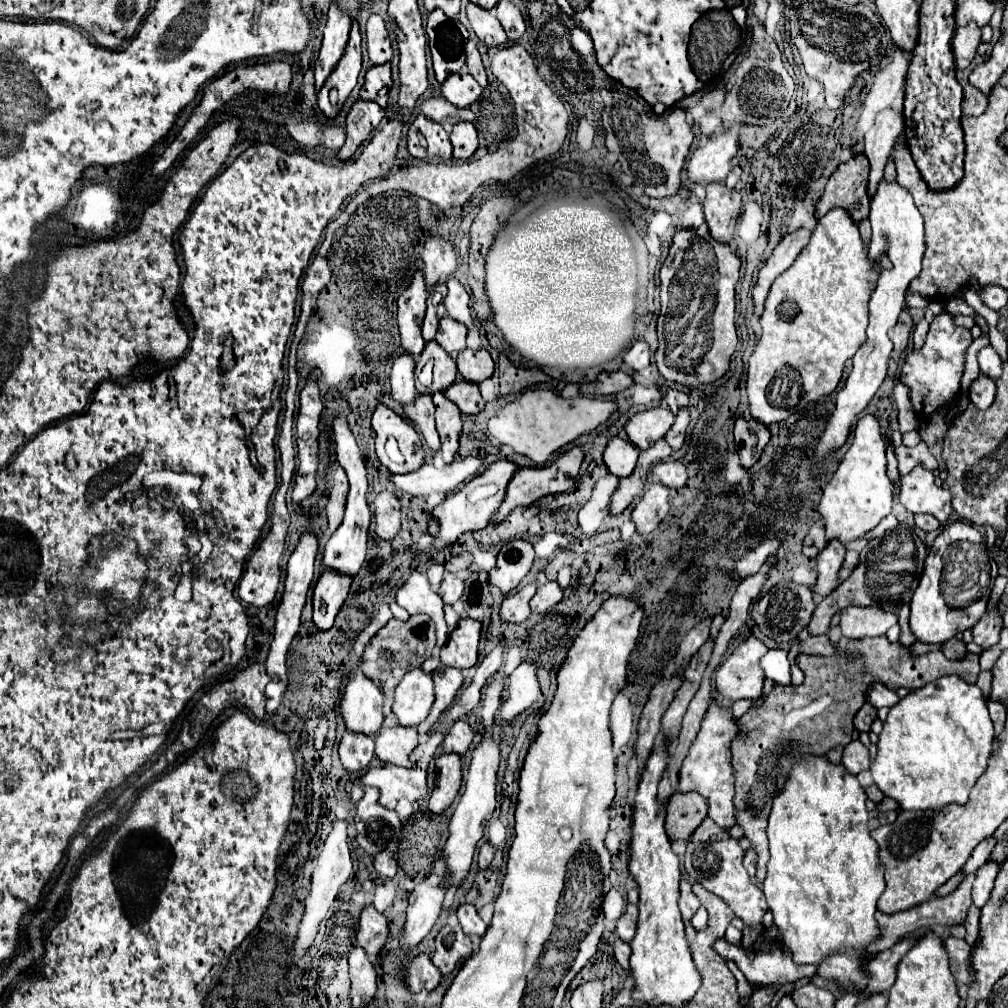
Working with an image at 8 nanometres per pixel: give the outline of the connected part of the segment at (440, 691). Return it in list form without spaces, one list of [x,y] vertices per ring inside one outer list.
[[[439,666],[431,676],[433,676],[433,682],[435,682],[435,704],[433,704],[429,716],[425,718],[425,722],[421,724],[421,730],[429,730],[437,722],[441,712],[447,710],[449,704],[455,700],[457,690],[463,684],[463,672],[457,670],[457,668]]]

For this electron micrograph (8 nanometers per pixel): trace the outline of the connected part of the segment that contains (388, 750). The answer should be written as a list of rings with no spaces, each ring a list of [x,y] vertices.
[[[381,728],[375,738],[375,754],[385,764],[408,768],[411,766],[409,755],[417,744],[415,728]]]

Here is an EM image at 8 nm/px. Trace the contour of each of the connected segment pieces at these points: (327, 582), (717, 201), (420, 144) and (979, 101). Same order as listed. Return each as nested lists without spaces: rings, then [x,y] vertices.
[[[325,570],[313,590],[313,624],[317,630],[329,630],[335,622],[337,612],[341,610],[349,594],[351,578]]]
[[[709,184],[703,206],[705,206],[705,222],[709,226],[709,234],[713,236],[713,240],[723,242],[723,244],[731,244],[735,222],[741,212],[741,194],[725,188],[725,184]]]
[[[423,114],[415,118],[409,128],[409,154],[413,158],[431,158],[439,156],[443,160],[451,160],[451,142],[449,134],[443,130],[441,124],[427,120]]]
[[[967,84],[963,88],[963,114],[975,116],[975,112],[981,114],[985,108],[987,108],[987,98],[977,88]]]

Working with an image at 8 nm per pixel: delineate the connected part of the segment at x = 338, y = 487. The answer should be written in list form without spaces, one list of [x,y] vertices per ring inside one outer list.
[[[335,464],[333,466],[333,486],[331,486],[329,504],[327,504],[327,518],[329,518],[329,530],[331,532],[335,532],[343,522],[347,492],[349,492],[349,482],[347,482],[345,470],[339,464]]]

